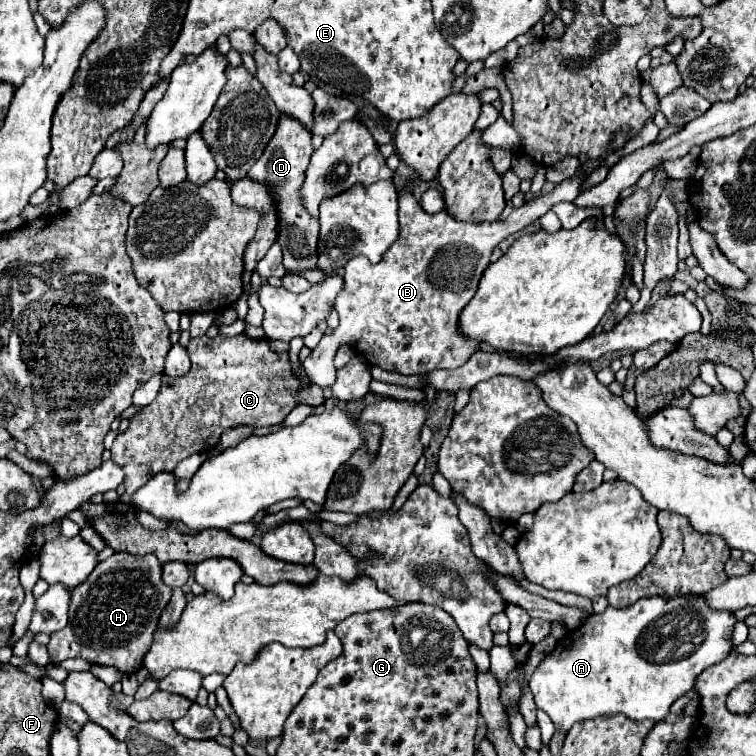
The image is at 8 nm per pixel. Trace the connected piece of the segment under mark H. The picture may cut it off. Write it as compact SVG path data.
M111 554L99 562L85 582L71 590L69 624L65 630L51 634L47 644L51 662L61 664L67 658L83 658L91 664L113 666L123 674L137 672L169 598L171 590L161 580L161 564L153 554Z

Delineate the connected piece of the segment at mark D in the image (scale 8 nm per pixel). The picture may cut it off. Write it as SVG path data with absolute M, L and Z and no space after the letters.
M281 118L275 138L269 142L261 158L249 170L249 178L265 184L271 192L277 218L279 218L279 238L277 242L283 248L283 266L287 272L301 272L301 270L317 270L317 238L319 238L319 220L313 218L307 208L301 204L301 186L305 182L305 170L309 166L313 148L311 148L311 134L293 118Z

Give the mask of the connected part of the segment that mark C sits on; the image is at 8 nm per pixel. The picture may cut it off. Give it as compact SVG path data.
M245 334L233 336L233 338L191 338L187 346L189 358L191 358L191 370L181 378L169 378L163 376L161 390L157 398L141 408L131 420L127 432L119 434L111 446L113 462L119 464L125 470L125 494L121 496L121 502L131 504L131 496L137 488L145 486L149 478L153 478L159 472L173 472L173 468L189 458L191 454L205 452L219 444L219 438L225 430L235 426L275 426L281 424L283 418L297 406L295 396L303 384L293 376L291 364L287 358L287 352L275 352L271 348L271 340L251 340Z

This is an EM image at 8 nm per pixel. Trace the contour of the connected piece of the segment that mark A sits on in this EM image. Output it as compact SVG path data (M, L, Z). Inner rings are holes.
M685 594L685 596L651 596L651 598L641 598L637 600L635 604L627 606L627 608L611 608L607 606L605 612L601 614L591 614L579 628L567 632L563 638L559 638L555 650L539 664L539 668L535 670L531 682L529 682L529 688L535 696L535 704L537 708L545 710L549 714L549 718L553 720L553 724L557 728L563 728L563 730L569 730L569 726L573 726L573 722L583 722L583 720L589 720L589 718L597 718L597 716L613 716L613 714L625 714L633 720L653 720L653 722L659 722L661 718L665 718L665 714L669 712L669 706L681 698L683 694L687 694L693 684L695 684L695 678L709 666L721 662L723 658L729 656L729 652L733 650L733 644L731 644L731 634L733 634L733 626L735 626L737 618L733 612L727 612L727 610L711 610L705 602L703 596L699 594Z

